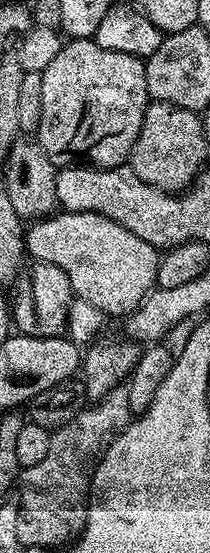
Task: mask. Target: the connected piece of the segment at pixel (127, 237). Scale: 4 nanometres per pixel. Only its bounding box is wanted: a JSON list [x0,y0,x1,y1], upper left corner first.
[26,211,161,315]

